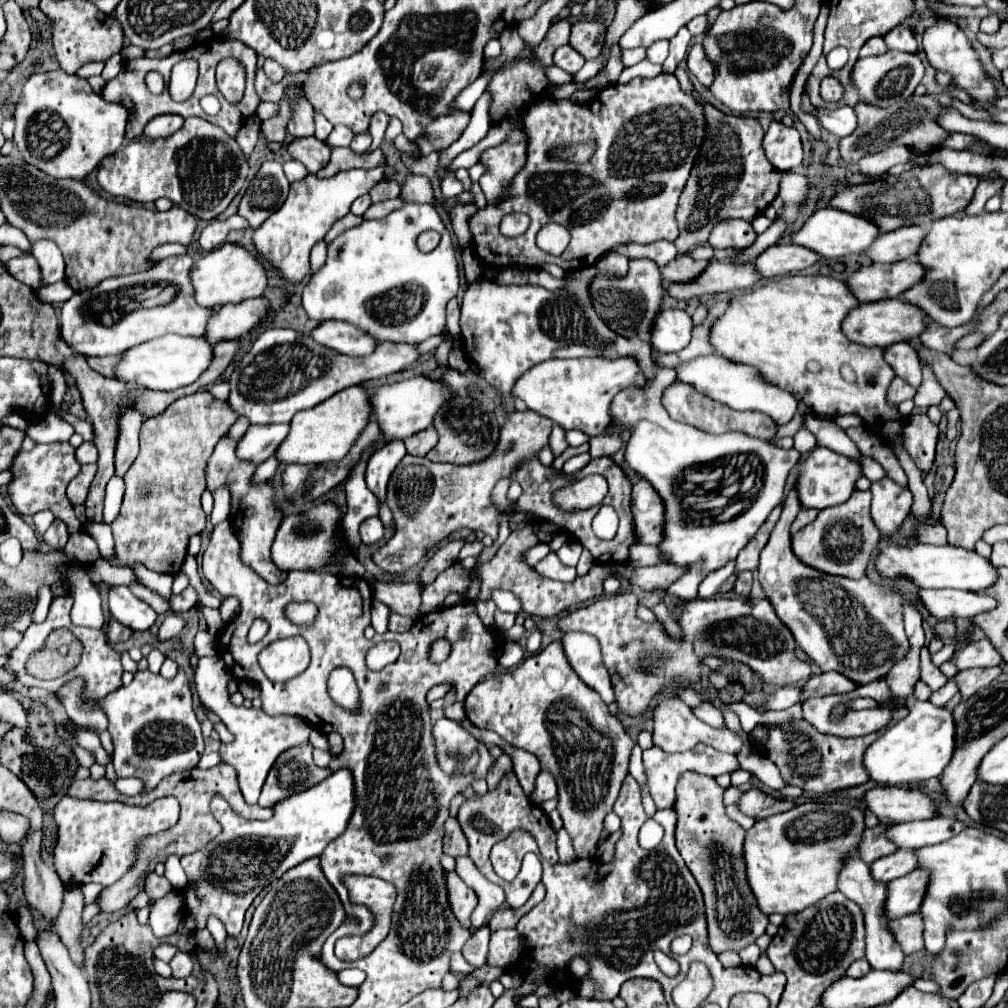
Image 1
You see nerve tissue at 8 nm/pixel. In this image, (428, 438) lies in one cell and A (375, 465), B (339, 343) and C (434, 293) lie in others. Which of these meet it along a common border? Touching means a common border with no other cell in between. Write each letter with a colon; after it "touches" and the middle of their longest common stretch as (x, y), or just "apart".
A: touches (404, 446)
B: apart
C: apart

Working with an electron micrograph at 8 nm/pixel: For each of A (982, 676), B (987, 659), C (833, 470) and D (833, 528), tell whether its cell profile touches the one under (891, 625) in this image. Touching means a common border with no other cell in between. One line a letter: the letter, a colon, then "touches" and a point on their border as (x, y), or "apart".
A: apart
B: apart
C: touches (797, 497)
D: touches (818, 569)

